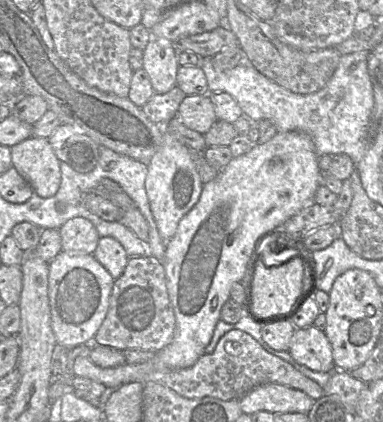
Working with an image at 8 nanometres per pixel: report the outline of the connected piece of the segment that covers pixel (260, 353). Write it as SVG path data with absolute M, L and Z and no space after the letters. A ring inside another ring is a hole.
M231 330L223 335L214 351L203 354L191 367L154 371L146 375L148 381L162 384L188 399L213 397L224 401L239 400L252 389L270 383L301 390L315 401L324 396L323 388L318 383L301 374L288 362L268 353L252 336L239 330Z

